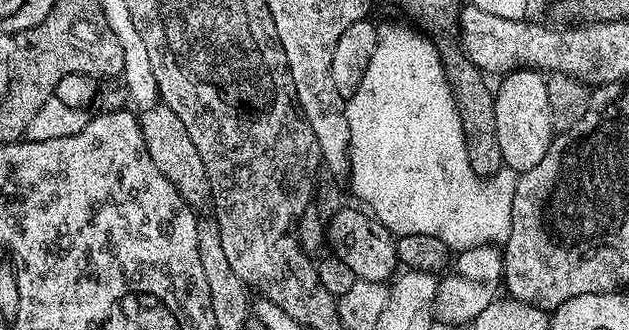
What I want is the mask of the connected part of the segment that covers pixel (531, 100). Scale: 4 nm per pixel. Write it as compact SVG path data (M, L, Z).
M519 67L507 73L500 81L501 86L495 89L493 106L495 107L495 131L499 139L499 151L503 151L504 168L512 169L520 175L531 171L547 155L549 145L554 139L555 130L549 118L549 104L547 103L547 83L545 77L536 69Z

